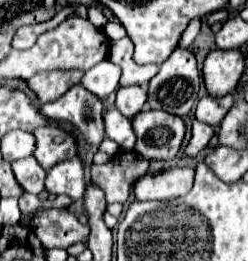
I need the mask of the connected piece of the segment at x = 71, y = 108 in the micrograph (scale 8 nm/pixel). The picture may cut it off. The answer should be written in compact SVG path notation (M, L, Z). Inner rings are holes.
M73 85L65 95L57 101L49 101L41 105L41 113L53 117L55 121L71 123L79 129L89 145L99 145L105 137L103 131L103 103L93 97L85 87Z

